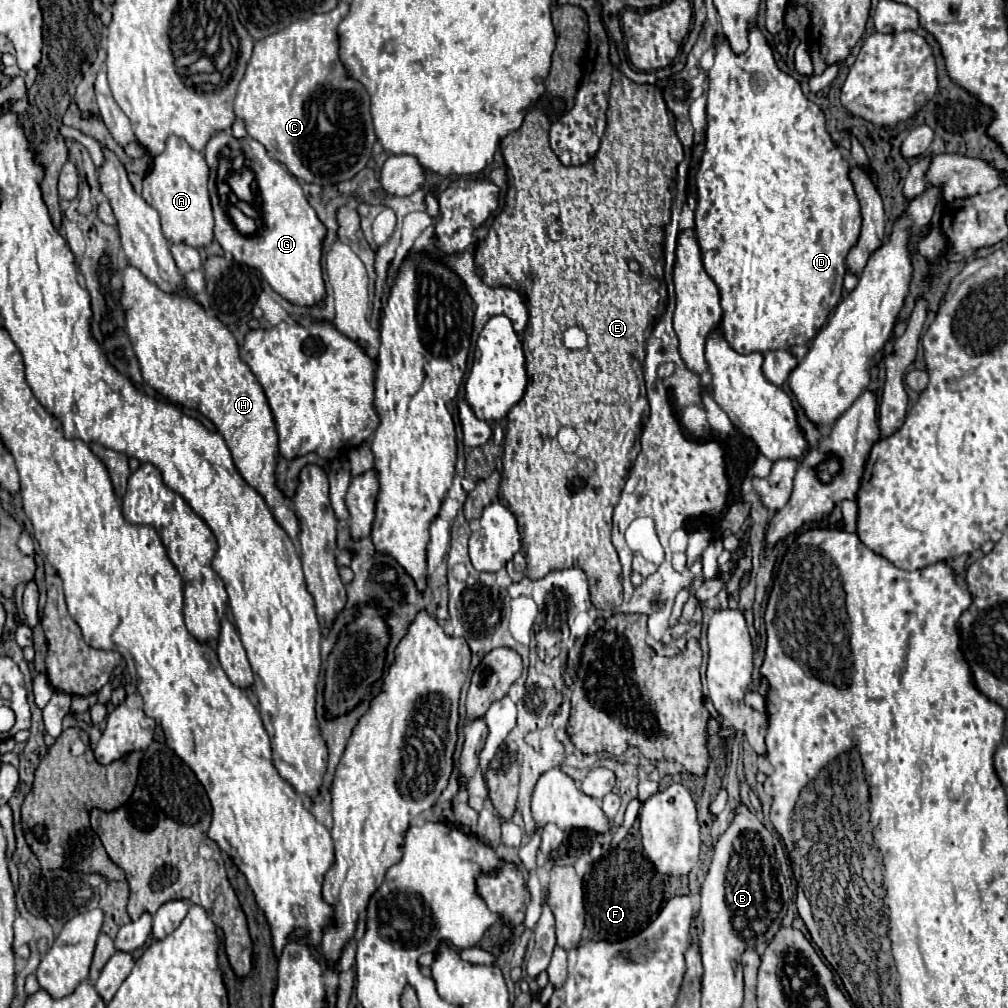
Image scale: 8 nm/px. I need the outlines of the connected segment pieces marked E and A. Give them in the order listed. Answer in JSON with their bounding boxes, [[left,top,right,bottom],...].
[[474,6,684,610],[142,136,214,248]]

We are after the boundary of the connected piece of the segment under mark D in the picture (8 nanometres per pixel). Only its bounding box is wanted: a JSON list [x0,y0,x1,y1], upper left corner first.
[696,26,860,354]

